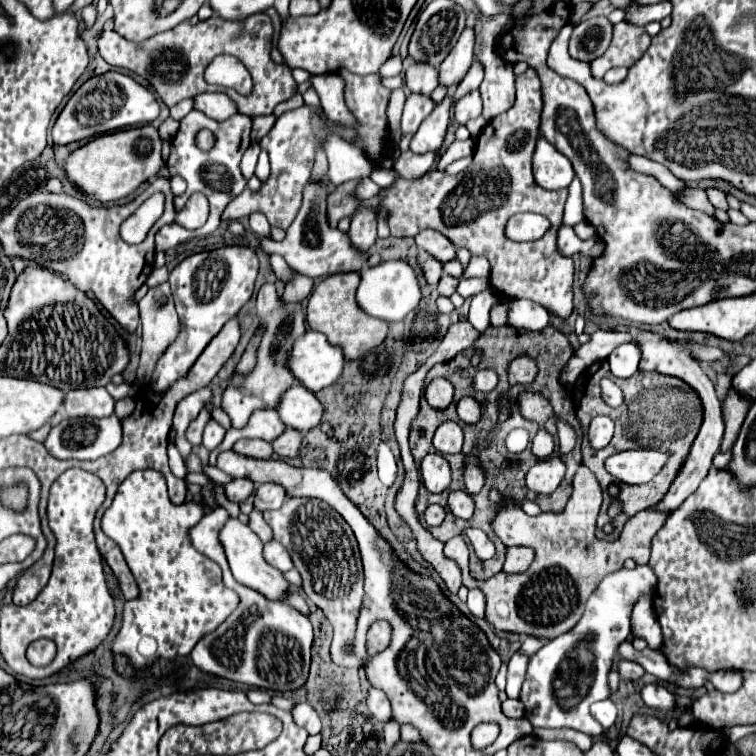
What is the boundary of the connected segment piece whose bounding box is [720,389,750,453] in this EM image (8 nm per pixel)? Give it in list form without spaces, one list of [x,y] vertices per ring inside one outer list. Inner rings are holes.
[[[728,389],[726,393],[726,399],[724,399],[724,423],[726,423],[726,433],[724,433],[724,439],[722,439],[722,447],[720,451],[728,451],[742,427],[742,421],[746,417],[746,411],[748,411],[750,403],[746,397],[742,395],[736,395],[732,389]]]

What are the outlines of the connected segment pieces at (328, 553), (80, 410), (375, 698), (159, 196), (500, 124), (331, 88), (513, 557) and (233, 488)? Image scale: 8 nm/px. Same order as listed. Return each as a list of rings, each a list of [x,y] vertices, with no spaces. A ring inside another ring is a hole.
[[[304,497],[286,499],[286,503],[280,509],[266,511],[264,521],[272,527],[274,539],[288,549],[294,567],[302,575],[302,589],[306,597],[324,611],[324,615],[330,619],[334,627],[332,659],[346,667],[360,665],[360,661],[346,661],[348,655],[344,655],[344,639],[348,635],[346,633],[348,611],[360,611],[364,595],[360,549],[350,525],[328,503]],[[352,559],[354,559],[354,569],[352,569]]]
[[[104,387],[68,391],[64,395],[66,417],[108,417],[114,413],[114,399]]]
[[[372,687],[368,691],[368,709],[370,709],[372,717],[376,717],[380,723],[392,721],[392,707],[390,707],[390,701],[386,699],[382,689]]]
[[[154,193],[148,197],[120,227],[120,235],[128,245],[138,245],[146,238],[153,224],[164,213],[164,193]]]
[[[528,69],[526,73],[516,77],[516,103],[496,119],[490,119],[482,129],[480,137],[476,139],[474,161],[464,173],[450,177],[434,169],[422,175],[420,179],[412,179],[412,181],[398,179],[388,189],[380,189],[378,193],[380,203],[376,205],[376,213],[380,209],[388,211],[388,227],[394,237],[416,237],[424,229],[436,229],[444,237],[448,237],[456,247],[466,247],[470,253],[484,255],[492,265],[490,287],[496,291],[500,299],[530,299],[534,303],[540,303],[544,309],[558,315],[560,319],[568,319],[573,312],[574,261],[572,257],[560,255],[556,249],[556,231],[562,223],[568,189],[546,191],[534,183],[532,153],[538,139],[540,113],[542,113],[540,79],[532,69]],[[520,211],[542,213],[544,217],[550,219],[552,227],[546,231],[542,239],[534,243],[516,243],[516,241],[510,241],[508,237],[500,237],[500,231],[506,227],[506,221]]]
[[[314,75],[310,81],[312,81],[312,87],[316,89],[316,93],[320,97],[320,103],[322,103],[326,117],[332,121],[354,125],[352,113],[342,103],[344,85],[346,85],[344,79],[340,75]]]
[[[508,547],[506,549],[506,573],[522,573],[528,569],[530,561],[534,561],[534,549],[530,547]]]
[[[234,479],[230,485],[224,487],[226,497],[234,503],[244,503],[254,493],[254,483],[250,479]]]

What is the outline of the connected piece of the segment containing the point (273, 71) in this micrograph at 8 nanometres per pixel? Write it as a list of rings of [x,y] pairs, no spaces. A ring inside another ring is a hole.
[[[266,13],[250,15],[242,23],[226,21],[226,19],[220,19],[218,15],[212,15],[210,19],[198,21],[196,25],[192,25],[190,21],[184,21],[184,23],[176,25],[172,31],[160,33],[142,43],[126,41],[116,31],[104,29],[104,33],[98,39],[98,49],[106,63],[110,63],[114,67],[130,69],[130,71],[138,73],[140,77],[148,79],[168,107],[176,105],[182,99],[190,99],[198,93],[224,91],[224,87],[208,85],[204,81],[204,69],[216,55],[222,55],[222,53],[236,55],[246,65],[246,69],[252,73],[254,91],[250,97],[242,97],[236,91],[226,89],[226,95],[236,103],[238,113],[248,115],[248,117],[258,117],[258,115],[270,115],[278,103],[290,99],[298,91],[298,83],[294,81],[290,67],[284,63],[276,65],[270,59],[272,37],[274,37],[274,27]]]

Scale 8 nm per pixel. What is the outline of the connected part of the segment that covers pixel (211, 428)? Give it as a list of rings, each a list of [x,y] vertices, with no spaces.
[[[212,419],[212,421],[206,425],[206,429],[204,429],[204,441],[202,441],[202,445],[204,445],[208,451],[214,451],[214,449],[222,443],[224,435],[226,435],[226,429],[220,427],[220,425]]]

